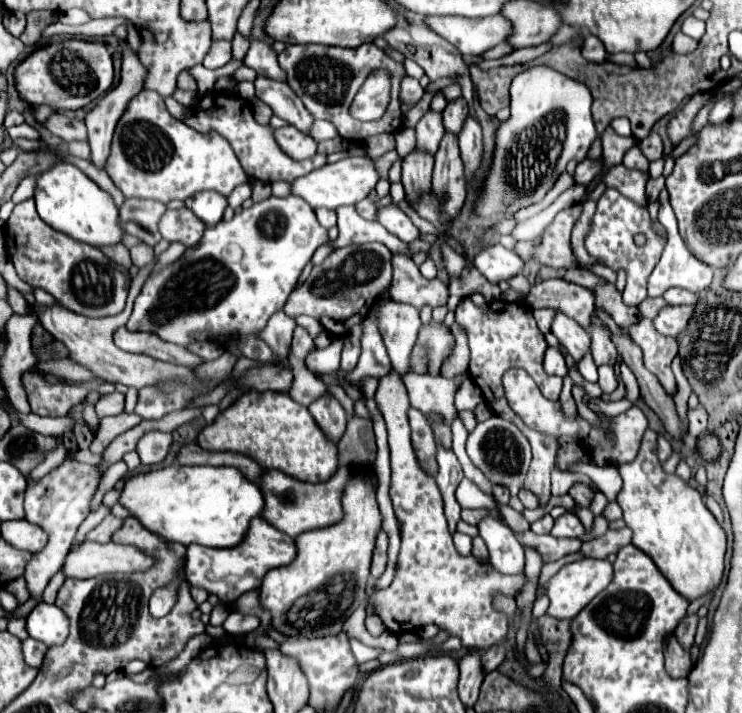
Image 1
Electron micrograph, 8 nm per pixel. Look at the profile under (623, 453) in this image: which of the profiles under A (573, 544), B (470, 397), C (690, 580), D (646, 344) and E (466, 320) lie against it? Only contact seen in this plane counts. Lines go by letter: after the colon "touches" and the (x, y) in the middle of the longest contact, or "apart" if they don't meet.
A: apart
B: apart
C: touches (638, 450)
D: apart
E: touches (532, 379)

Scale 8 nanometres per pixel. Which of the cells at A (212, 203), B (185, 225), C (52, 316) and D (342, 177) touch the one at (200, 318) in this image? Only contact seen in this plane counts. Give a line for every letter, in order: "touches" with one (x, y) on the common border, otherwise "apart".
A: touches (215, 223)
B: touches (198, 240)
C: touches (136, 298)
D: touches (304, 201)

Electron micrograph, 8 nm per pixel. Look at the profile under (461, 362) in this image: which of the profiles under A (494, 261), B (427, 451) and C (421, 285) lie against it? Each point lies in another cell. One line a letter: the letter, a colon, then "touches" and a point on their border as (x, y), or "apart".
A: apart
B: apart
C: apart

